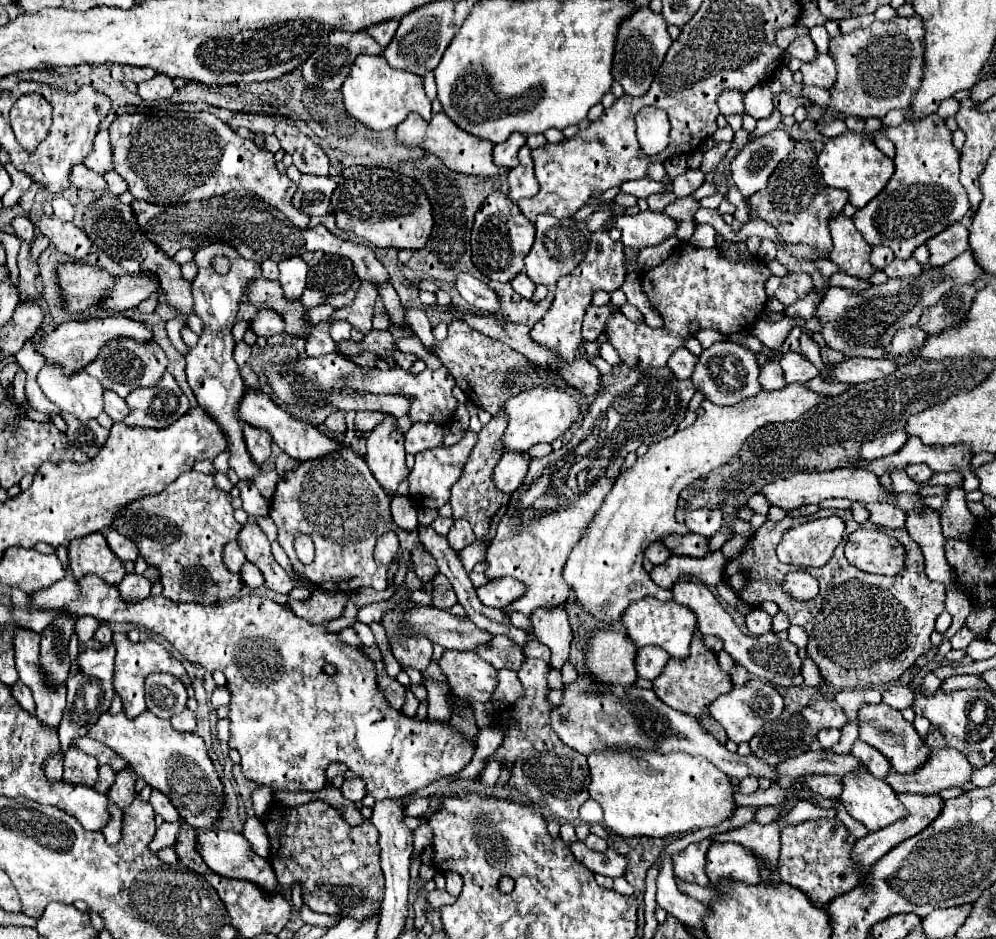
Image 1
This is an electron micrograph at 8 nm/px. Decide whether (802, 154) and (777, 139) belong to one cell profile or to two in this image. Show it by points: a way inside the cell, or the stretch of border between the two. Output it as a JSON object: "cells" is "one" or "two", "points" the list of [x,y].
{"cells":"two","points":[[746,200],[767,186],[769,177],[772,175],[772,172],[775,172],[776,166],[791,155],[791,151],[795,148],[795,140]]}

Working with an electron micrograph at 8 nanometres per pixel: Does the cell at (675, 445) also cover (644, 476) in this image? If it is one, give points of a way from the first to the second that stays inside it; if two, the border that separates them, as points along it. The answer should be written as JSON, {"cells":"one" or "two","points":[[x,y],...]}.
{"cells":"one","points":[[661,462]]}

